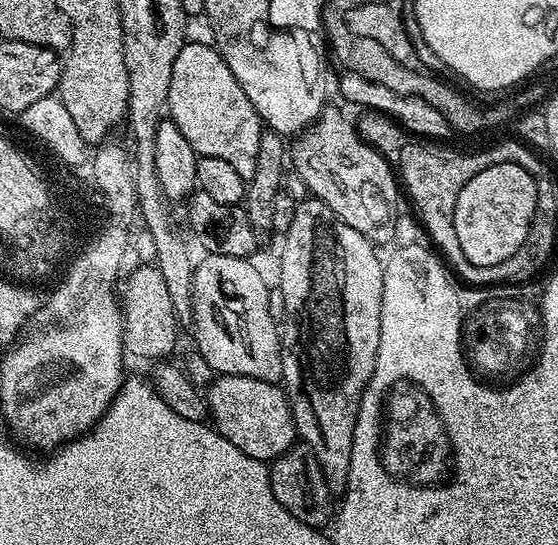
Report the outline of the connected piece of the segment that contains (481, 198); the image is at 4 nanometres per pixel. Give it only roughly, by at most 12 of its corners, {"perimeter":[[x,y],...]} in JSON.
{"perimeter":[[483,168],[452,208],[471,264],[518,251],[535,216],[536,177]]}

